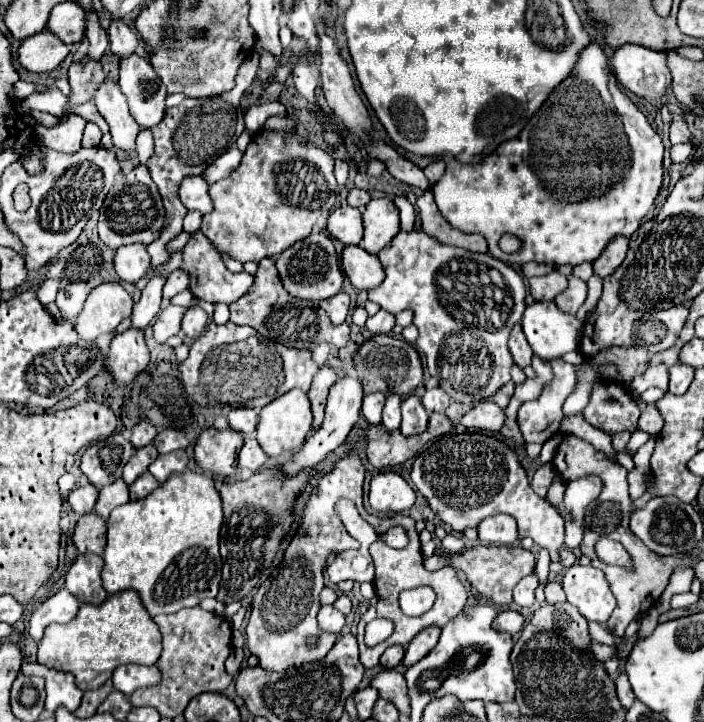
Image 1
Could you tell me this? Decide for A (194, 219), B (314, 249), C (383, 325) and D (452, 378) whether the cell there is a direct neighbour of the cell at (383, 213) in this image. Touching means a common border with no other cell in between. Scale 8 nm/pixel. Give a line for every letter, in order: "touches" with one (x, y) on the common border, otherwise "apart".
A: apart
B: apart
C: apart
D: touches (388, 243)

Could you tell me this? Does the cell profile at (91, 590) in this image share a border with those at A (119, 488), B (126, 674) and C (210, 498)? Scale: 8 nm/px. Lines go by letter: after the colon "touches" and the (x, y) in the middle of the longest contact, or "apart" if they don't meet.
A: apart
B: apart
C: touches (101, 576)

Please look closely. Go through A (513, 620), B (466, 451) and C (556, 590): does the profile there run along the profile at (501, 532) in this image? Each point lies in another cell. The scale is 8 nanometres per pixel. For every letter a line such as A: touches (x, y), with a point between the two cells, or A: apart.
A: apart
B: touches (503, 513)
C: apart

